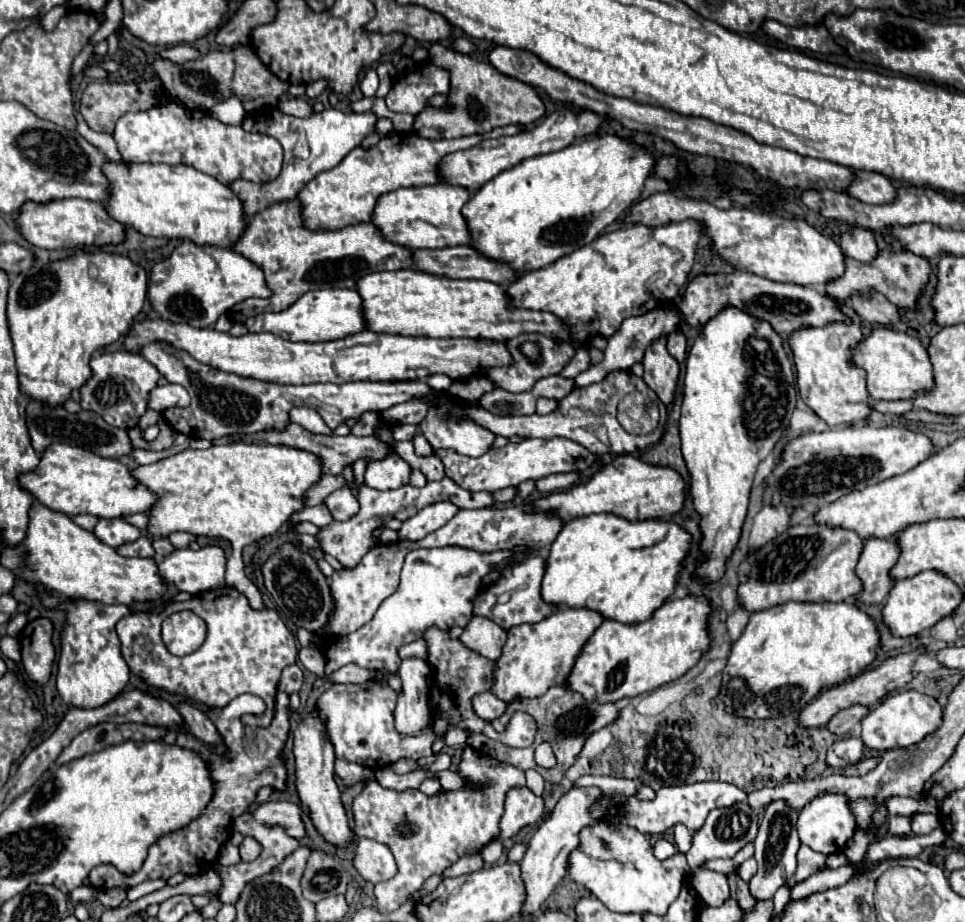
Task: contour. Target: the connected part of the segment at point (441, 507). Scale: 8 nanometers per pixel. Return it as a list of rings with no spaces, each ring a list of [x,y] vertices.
[[[448,501],[428,505],[422,511],[418,511],[412,519],[402,523],[398,537],[400,537],[400,541],[402,539],[410,539],[410,541],[424,539],[428,533],[436,531],[438,527],[444,527],[456,513],[458,513],[458,507]]]

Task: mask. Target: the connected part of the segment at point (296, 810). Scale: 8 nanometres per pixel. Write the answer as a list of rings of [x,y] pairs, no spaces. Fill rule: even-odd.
[[[266,801],[254,811],[254,823],[264,827],[282,827],[286,835],[298,841],[308,835],[302,807],[288,801]]]

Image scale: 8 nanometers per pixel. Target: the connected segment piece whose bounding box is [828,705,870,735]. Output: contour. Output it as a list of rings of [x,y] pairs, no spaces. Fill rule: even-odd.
[[[856,705],[856,707],[850,707],[846,711],[840,711],[838,715],[832,717],[830,725],[828,725],[828,731],[836,733],[836,735],[844,735],[848,733],[856,723],[860,723],[862,717],[866,717],[870,713],[870,707],[864,707],[864,705]]]

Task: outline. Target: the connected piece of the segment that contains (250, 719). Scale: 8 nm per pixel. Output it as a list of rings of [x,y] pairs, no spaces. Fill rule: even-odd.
[[[220,587],[194,595],[188,601],[168,605],[160,613],[131,613],[118,621],[116,633],[120,637],[122,655],[130,671],[152,687],[184,695],[186,699],[206,707],[224,707],[234,697],[244,693],[252,693],[264,699],[266,711],[262,715],[242,717],[242,723],[250,727],[266,727],[272,721],[280,673],[284,667],[296,663],[296,641],[280,615],[274,609],[254,611],[248,605],[248,599],[232,587]],[[182,609],[190,609],[202,617],[208,627],[208,635],[202,647],[194,653],[186,657],[174,657],[168,655],[168,649],[162,643],[160,625],[168,615]]]

